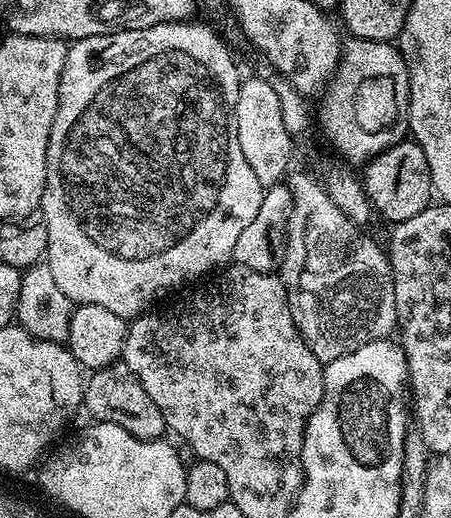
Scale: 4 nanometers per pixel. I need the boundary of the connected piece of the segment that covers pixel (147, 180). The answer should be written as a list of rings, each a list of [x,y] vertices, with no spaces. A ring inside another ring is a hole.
[[[192,22],[156,23],[152,27],[119,29],[113,35],[105,33],[79,39],[68,48],[58,85],[54,125],[50,129],[46,149],[46,185],[39,214],[44,217],[48,238],[47,274],[73,304],[102,305],[102,309],[110,309],[110,313],[118,313],[118,317],[131,321],[149,310],[163,291],[180,287],[183,283],[191,284],[223,268],[232,259],[239,235],[246,230],[246,225],[250,225],[250,221],[254,221],[254,217],[258,217],[258,205],[262,205],[266,189],[258,177],[254,177],[254,169],[246,165],[246,157],[242,157],[242,145],[238,145],[234,121],[234,105],[238,101],[242,75],[236,72],[236,63],[227,45],[204,24]]]

